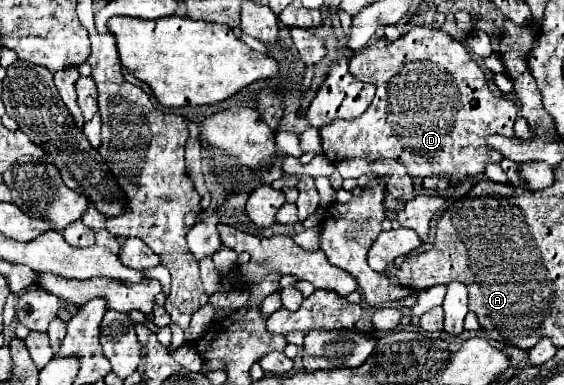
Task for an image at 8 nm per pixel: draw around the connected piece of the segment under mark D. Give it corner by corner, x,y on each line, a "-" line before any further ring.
413,27
397,43
387,43
381,37
351,57
349,73
359,81
373,83
377,91
369,109
355,121
333,121
319,129
323,153
331,163
357,157
367,161
399,159
415,179
447,177
457,181
465,175
481,175
487,163
503,159
485,145
485,137
491,133
513,137
517,107
489,91
485,73
451,35

